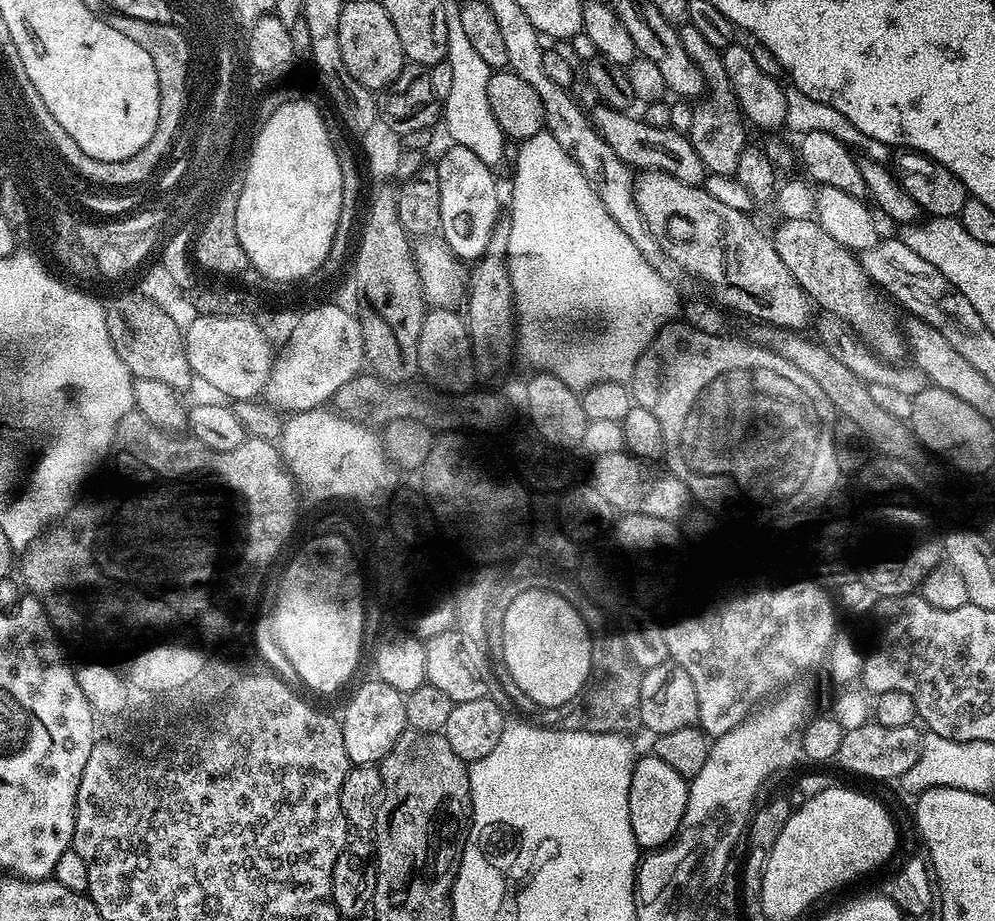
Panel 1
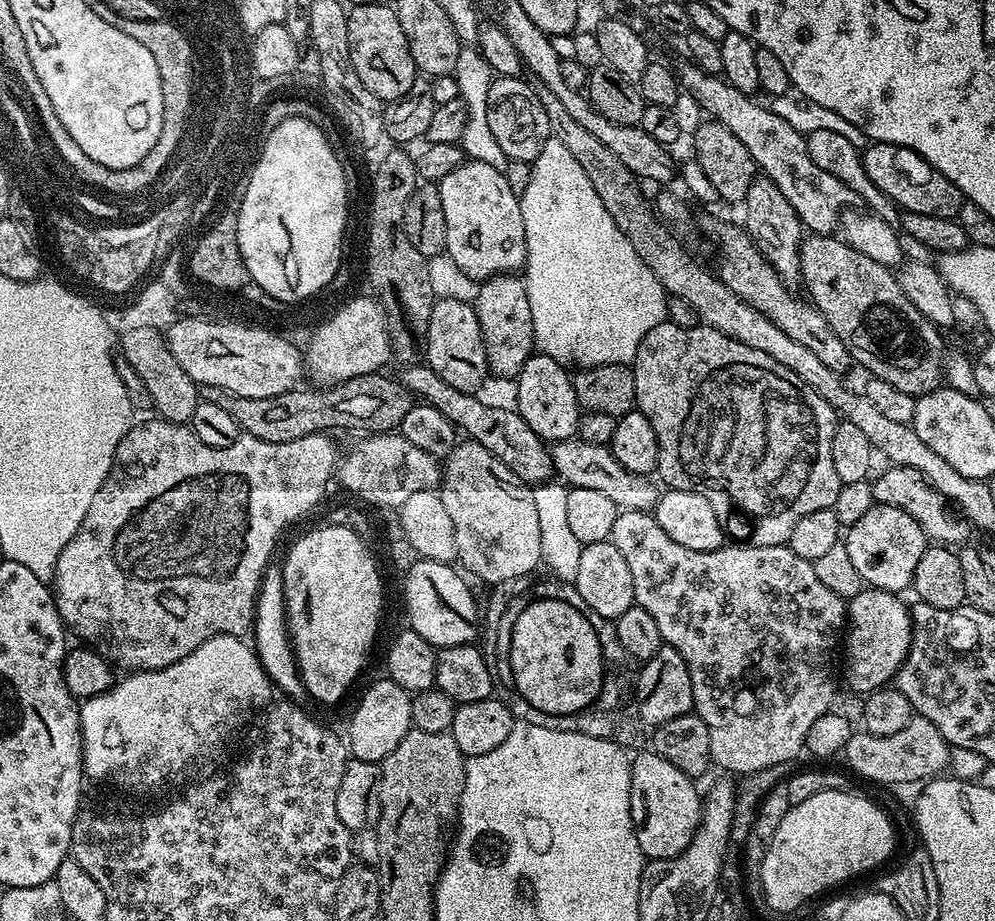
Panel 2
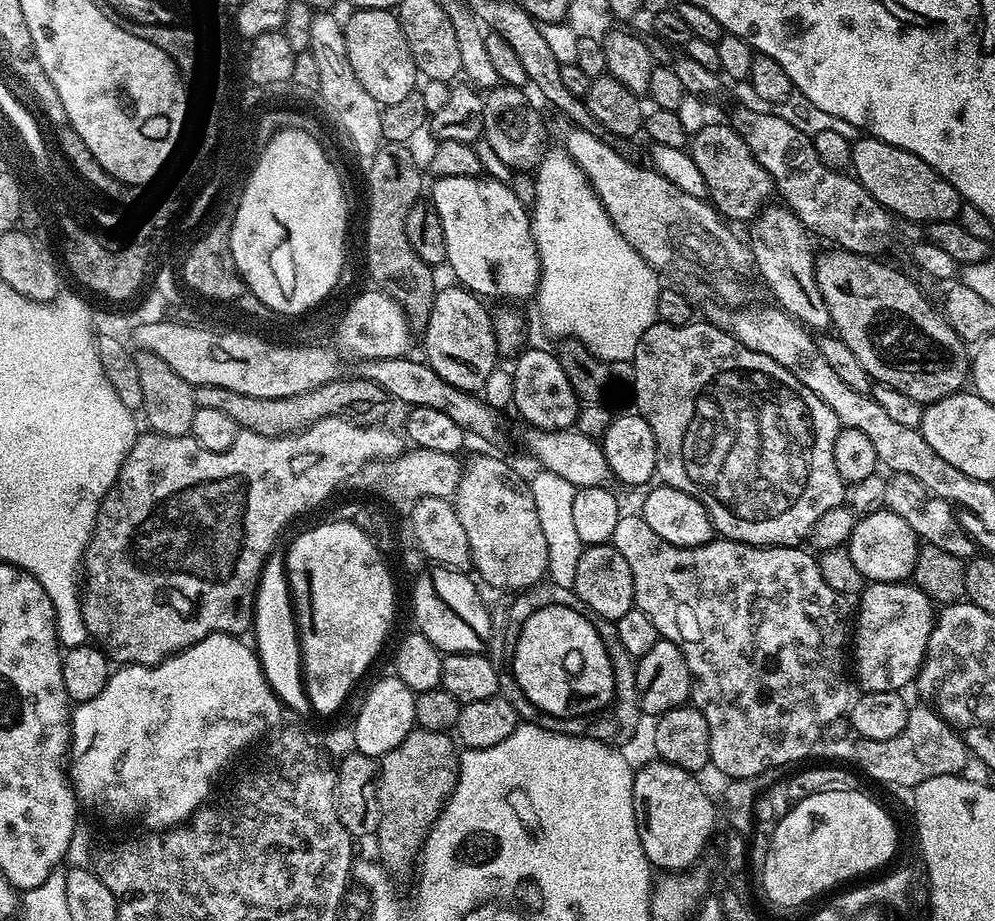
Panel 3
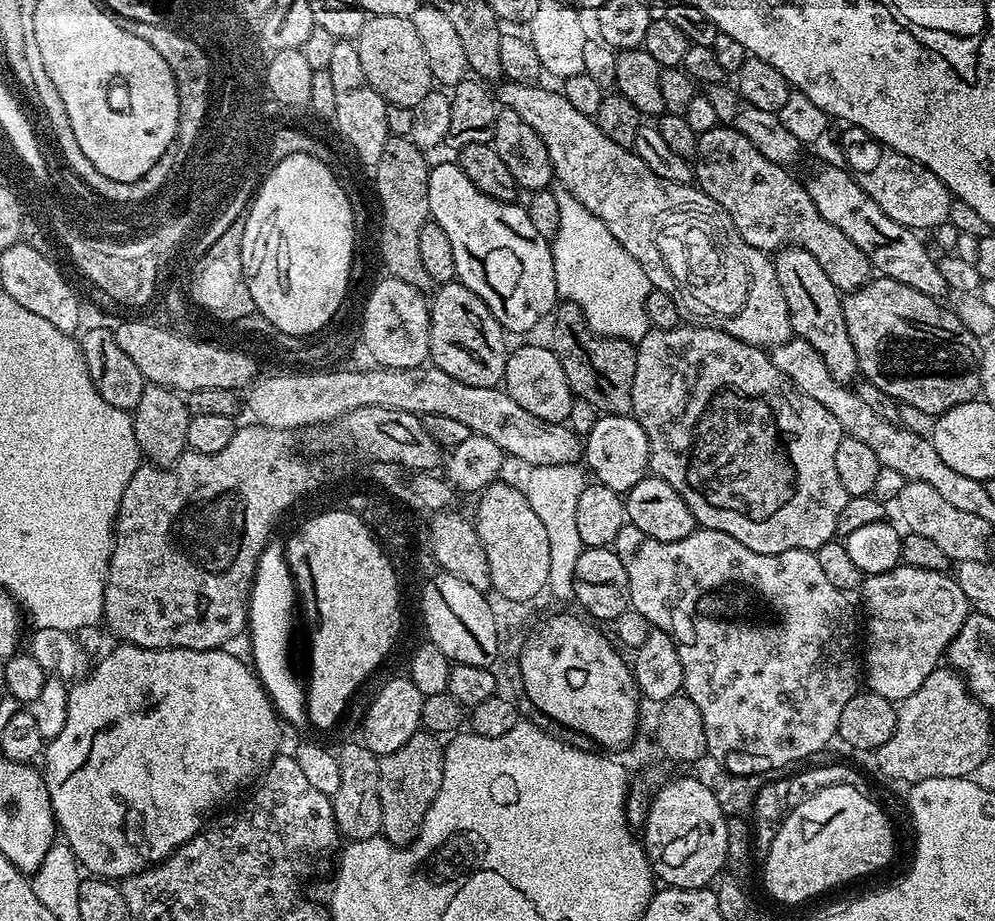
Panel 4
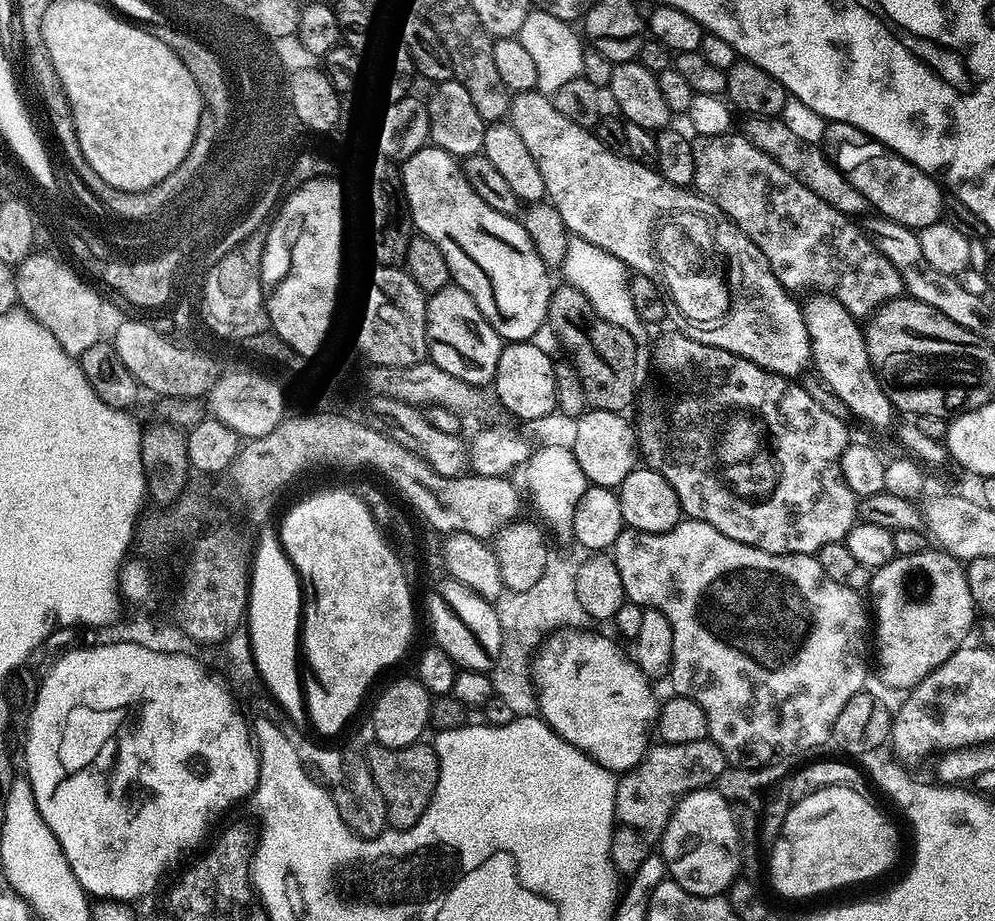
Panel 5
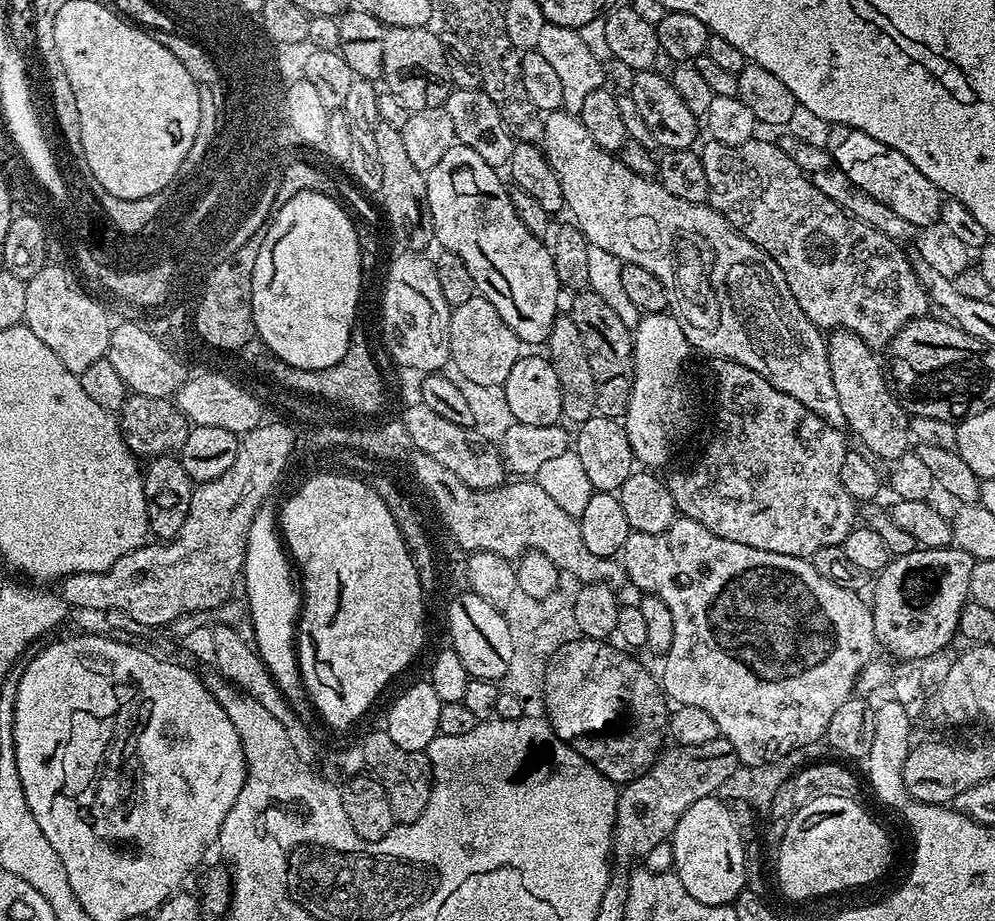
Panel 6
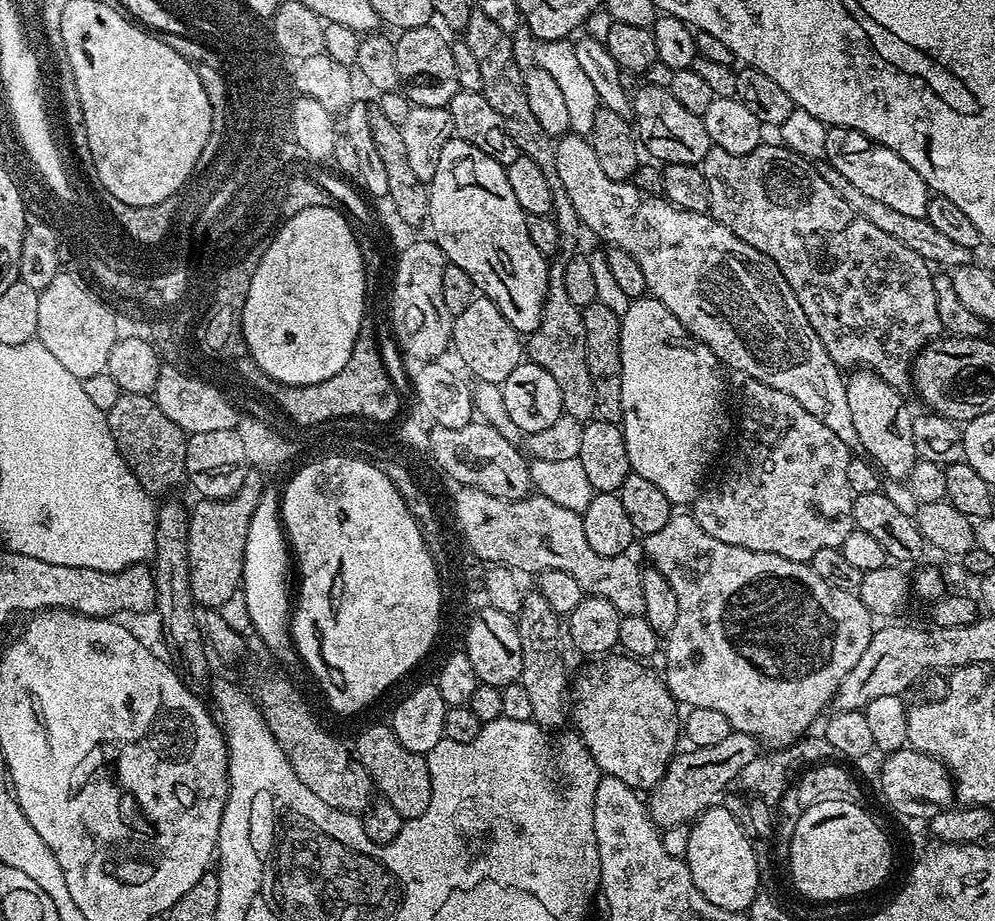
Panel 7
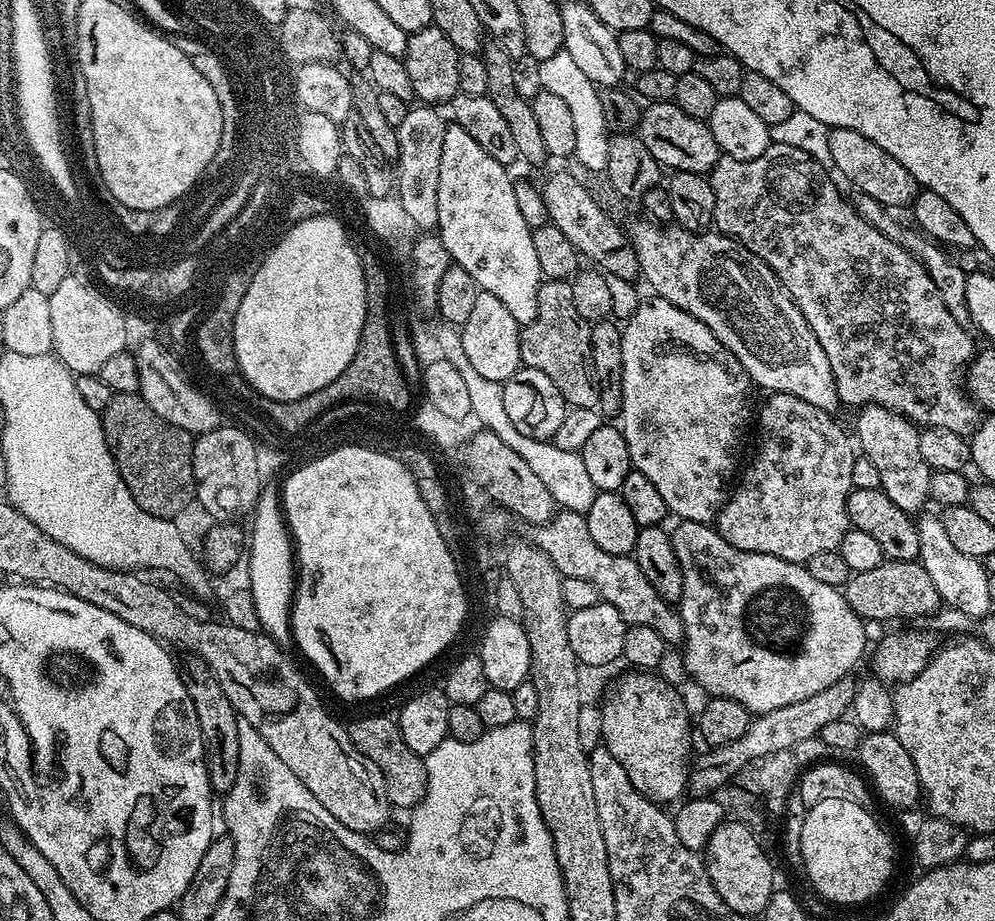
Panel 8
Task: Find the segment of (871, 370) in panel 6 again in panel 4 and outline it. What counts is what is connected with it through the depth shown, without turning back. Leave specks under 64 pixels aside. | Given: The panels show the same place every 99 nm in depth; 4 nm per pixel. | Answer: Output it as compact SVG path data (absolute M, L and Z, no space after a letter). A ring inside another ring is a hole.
M789 246L780 249L775 253L774 263L778 274L778 286L782 286L782 298L786 298L793 333L799 339L810 342L818 350L836 381L851 383L857 377L859 368L857 366L857 351L854 350L849 331L846 330L844 302L840 289L834 286L834 282L830 282L830 274L826 274L826 270L822 270L822 266L818 266L818 258L814 258L814 254L801 248Z

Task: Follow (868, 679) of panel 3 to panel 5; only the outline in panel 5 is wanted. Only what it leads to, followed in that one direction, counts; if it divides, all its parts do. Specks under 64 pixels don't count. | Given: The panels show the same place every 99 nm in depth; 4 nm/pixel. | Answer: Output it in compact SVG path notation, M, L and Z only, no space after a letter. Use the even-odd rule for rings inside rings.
M929 548L918 554L897 556L886 566L872 573L868 595L874 606L874 664L878 666L878 678L882 685L892 690L909 691L916 687L929 673L941 665L967 640L976 607L969 583L966 582L965 567L948 552Z

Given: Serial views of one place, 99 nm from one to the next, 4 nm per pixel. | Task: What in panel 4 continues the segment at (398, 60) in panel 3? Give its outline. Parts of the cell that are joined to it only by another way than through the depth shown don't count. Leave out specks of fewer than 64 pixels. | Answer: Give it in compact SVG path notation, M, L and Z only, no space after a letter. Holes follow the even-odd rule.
M369 15L354 43L366 82L370 82L370 86L374 86L374 90L378 90L378 94L389 104L414 109L428 92L433 91L434 64L428 61L430 53L422 50L418 30L414 30L414 22L409 17Z

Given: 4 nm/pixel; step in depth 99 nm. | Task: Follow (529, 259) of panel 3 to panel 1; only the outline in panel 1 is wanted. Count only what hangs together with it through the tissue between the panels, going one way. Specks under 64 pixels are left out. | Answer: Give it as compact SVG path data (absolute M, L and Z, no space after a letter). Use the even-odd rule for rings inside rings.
M453 143L440 156L440 161L434 164L438 176L439 193L441 195L441 226L439 235L461 262L475 262L487 252L490 240L496 232L497 224L501 223L500 216L500 188L496 185L493 165L482 162L474 150L466 150L466 146Z

